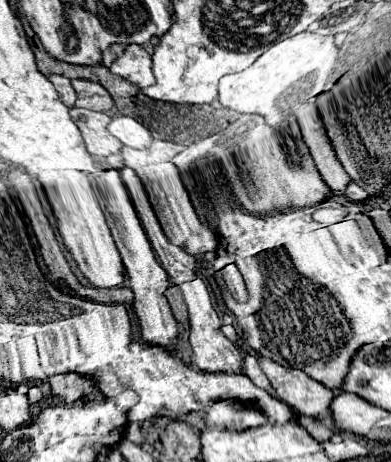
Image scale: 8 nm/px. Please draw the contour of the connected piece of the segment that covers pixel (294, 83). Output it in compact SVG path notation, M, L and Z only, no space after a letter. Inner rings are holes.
M301 32L273 44L243 72L223 76L219 80L219 102L221 106L241 114L259 114L275 126L279 114L291 112L301 102L307 102L325 90L335 64L337 46L333 44L333 36Z

